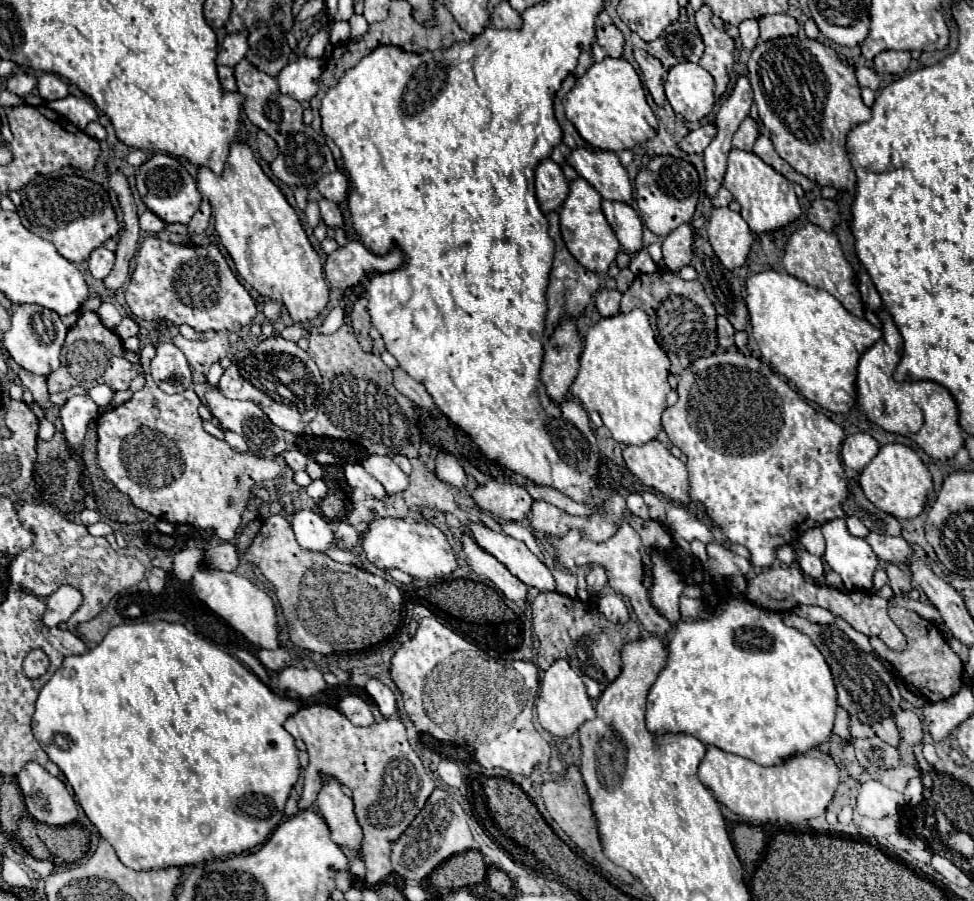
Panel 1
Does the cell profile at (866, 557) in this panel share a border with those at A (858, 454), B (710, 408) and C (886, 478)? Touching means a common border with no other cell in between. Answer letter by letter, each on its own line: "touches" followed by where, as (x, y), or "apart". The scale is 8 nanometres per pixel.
A: apart
B: touches (832, 519)
C: apart

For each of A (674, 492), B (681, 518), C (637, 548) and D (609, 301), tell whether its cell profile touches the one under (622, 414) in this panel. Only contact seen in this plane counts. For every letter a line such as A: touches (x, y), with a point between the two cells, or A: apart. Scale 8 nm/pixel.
A: touches (639, 444)
B: apart
C: apart
D: touches (609, 315)

